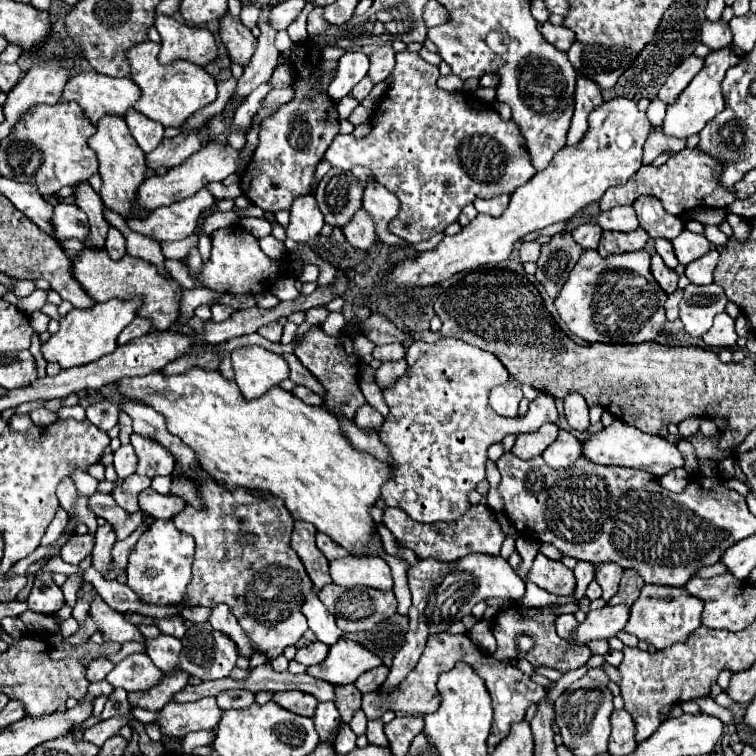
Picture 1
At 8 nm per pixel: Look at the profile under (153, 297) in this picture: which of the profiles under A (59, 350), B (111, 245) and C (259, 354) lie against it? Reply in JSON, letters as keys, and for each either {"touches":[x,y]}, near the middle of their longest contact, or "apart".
{"A":{"touches":[126,300]},"B":{"touches":[111,257]},"C":"apart"}

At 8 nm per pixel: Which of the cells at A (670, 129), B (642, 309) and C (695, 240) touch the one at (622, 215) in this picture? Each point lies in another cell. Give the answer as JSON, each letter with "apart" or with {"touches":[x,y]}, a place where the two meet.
{"A":"apart","B":"apart","C":"apart"}

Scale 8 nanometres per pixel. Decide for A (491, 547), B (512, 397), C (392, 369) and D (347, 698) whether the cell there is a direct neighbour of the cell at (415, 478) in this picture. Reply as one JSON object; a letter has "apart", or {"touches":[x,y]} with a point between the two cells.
{"A":{"touches":[427,523]},"B":{"touches":[490,405]},"C":{"touches":[399,377]},"D":"apart"}

